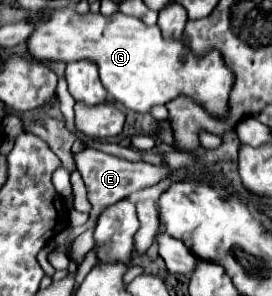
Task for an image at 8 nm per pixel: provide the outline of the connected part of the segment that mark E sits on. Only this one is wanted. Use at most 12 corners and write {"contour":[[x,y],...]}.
{"contour":[[95,149],[73,153],[93,205],[87,225],[61,231],[57,249],[97,223],[105,205],[167,185],[171,171]]}

